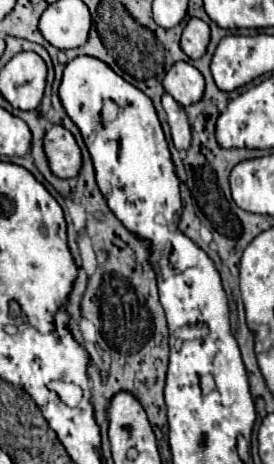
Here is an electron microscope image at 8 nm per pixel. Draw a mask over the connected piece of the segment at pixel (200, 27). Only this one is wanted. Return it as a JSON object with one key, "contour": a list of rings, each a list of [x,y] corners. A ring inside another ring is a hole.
{"contour":[[[191,19],[183,31],[181,37],[181,47],[183,51],[191,57],[191,59],[199,59],[205,55],[207,45],[209,45],[209,37],[211,37],[211,29],[205,21],[201,19]]]}

